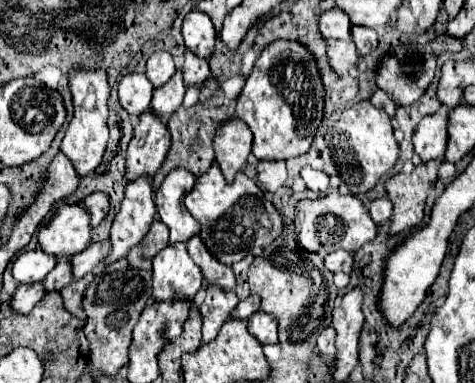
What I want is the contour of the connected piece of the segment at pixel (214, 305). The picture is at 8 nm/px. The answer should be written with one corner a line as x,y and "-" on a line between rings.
208,287
208,295
200,305
202,315
202,337
204,343
214,341
220,327
230,319
232,309
238,305
234,291
218,291
218,287

